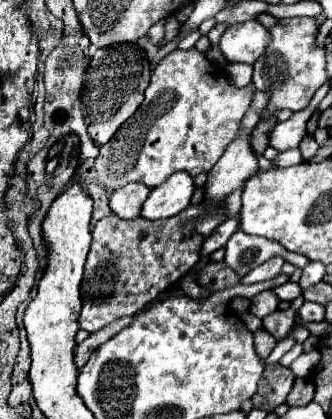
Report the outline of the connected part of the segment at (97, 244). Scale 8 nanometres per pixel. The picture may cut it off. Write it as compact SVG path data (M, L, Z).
M236 188L218 206L200 202L170 220L122 220L114 214L102 218L92 232L92 246L82 278L80 328L96 332L120 316L136 314L144 304L184 278L198 262L204 240L230 216L242 210L242 188Z

